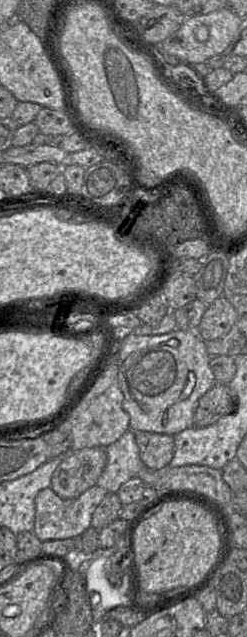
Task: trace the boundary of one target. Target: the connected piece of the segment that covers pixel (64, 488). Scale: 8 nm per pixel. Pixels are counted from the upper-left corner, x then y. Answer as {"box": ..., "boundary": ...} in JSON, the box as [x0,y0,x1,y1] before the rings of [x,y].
{"box":[51,447,107,499],"boundary":[[[91,447],[78,451],[67,451],[64,454],[66,458],[53,473],[51,488],[59,497],[73,499],[97,484],[97,480],[107,464],[107,452],[106,447]]]}

